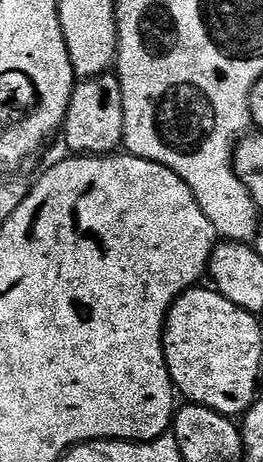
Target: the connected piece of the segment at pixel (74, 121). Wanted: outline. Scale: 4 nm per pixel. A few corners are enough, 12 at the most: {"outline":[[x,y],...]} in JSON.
{"outline":[[116,74],[74,86],[63,136],[74,156],[125,142]]}

